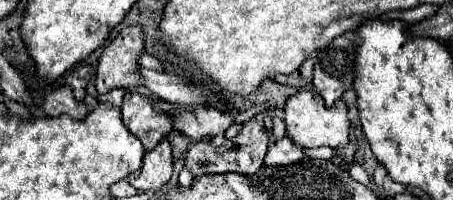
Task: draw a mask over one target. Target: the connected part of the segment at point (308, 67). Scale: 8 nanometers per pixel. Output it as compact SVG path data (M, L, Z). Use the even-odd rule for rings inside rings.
M310 57L294 73L290 73L290 75L274 75L274 81L282 83L282 85L292 85L292 87L298 87L298 89L312 87L312 67L314 67L314 59Z

